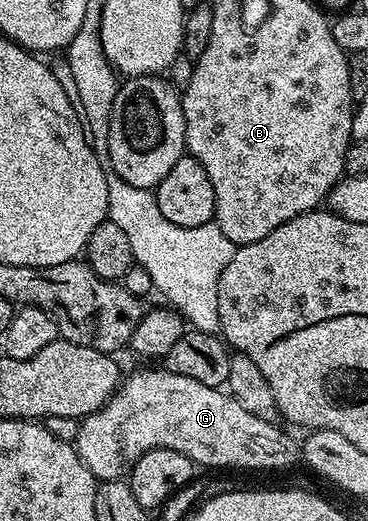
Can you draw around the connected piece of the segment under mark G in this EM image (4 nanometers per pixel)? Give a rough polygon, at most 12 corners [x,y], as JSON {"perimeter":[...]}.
{"perimeter":[[126,376],[73,445],[100,482],[155,448],[201,467],[298,462],[298,438],[228,392]]}

